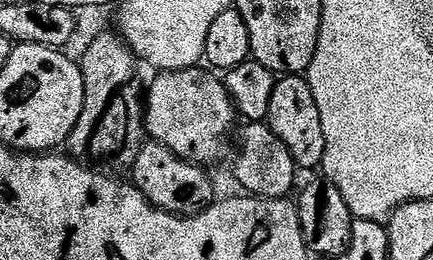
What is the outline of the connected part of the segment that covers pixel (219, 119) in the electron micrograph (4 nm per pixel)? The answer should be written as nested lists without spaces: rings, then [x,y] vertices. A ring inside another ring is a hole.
[[[203,67],[163,71],[156,76],[159,78],[147,93],[146,136],[169,147],[169,151],[181,155],[181,159],[204,167],[211,167],[218,159],[237,122],[235,105],[226,84],[214,76],[218,77]]]

